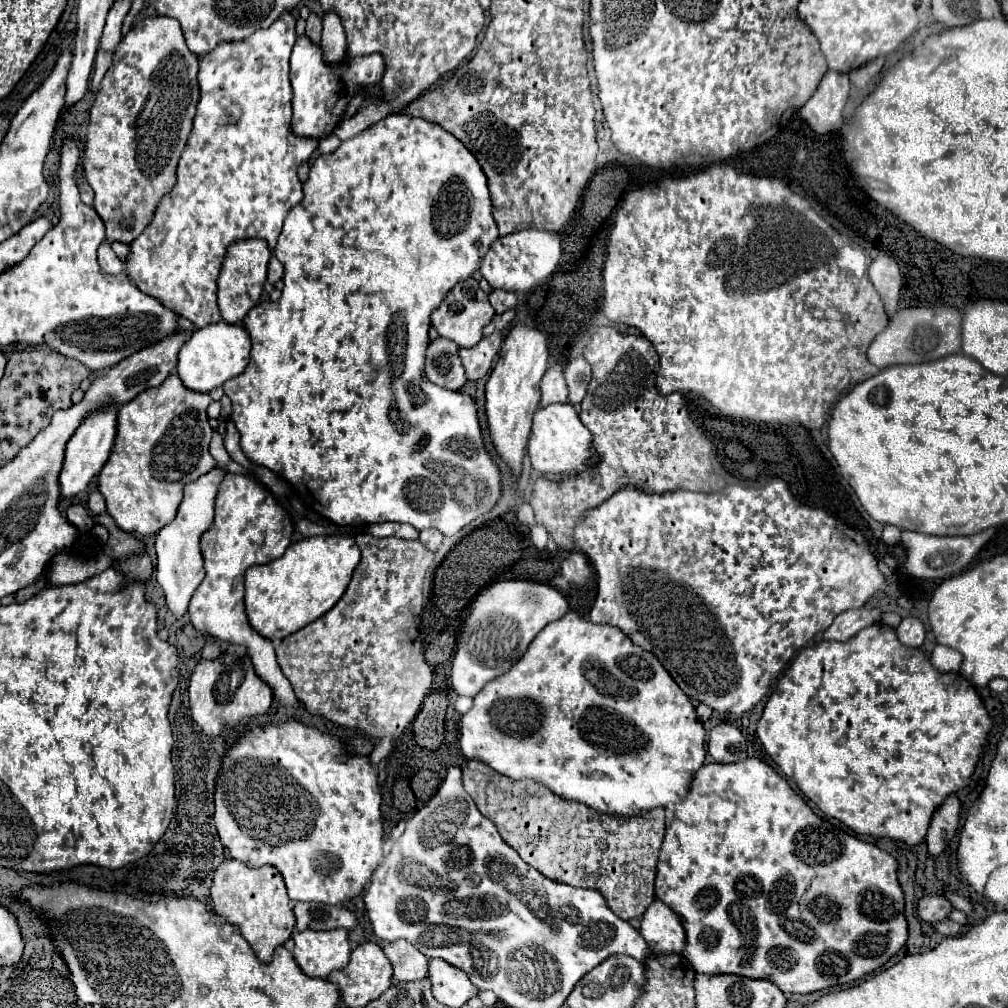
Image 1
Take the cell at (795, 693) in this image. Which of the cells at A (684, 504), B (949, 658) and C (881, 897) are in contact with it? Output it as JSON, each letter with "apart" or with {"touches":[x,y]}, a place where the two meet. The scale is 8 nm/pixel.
{"A":{"touches":[791,661]},"B":{"touches":[938,670]},"C":{"touches":[780,772]}}

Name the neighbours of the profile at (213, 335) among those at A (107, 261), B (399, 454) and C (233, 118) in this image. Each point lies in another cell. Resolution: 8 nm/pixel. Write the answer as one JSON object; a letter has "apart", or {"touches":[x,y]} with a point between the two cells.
{"A":"apart","B":{"touches":[248,358]},"C":{"touches":[208,325]}}

